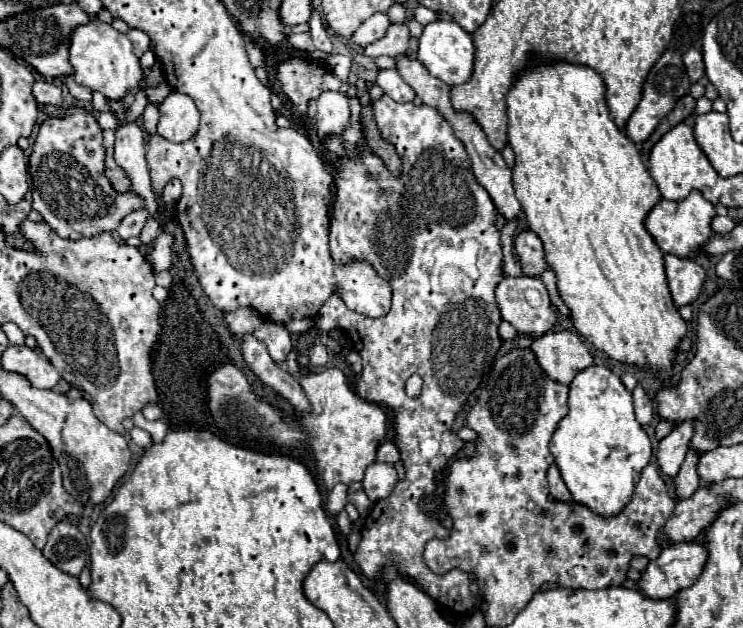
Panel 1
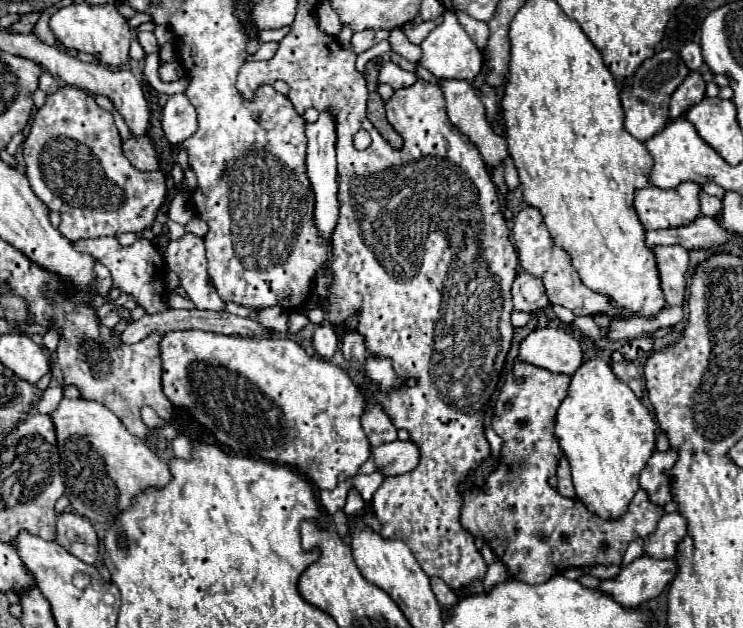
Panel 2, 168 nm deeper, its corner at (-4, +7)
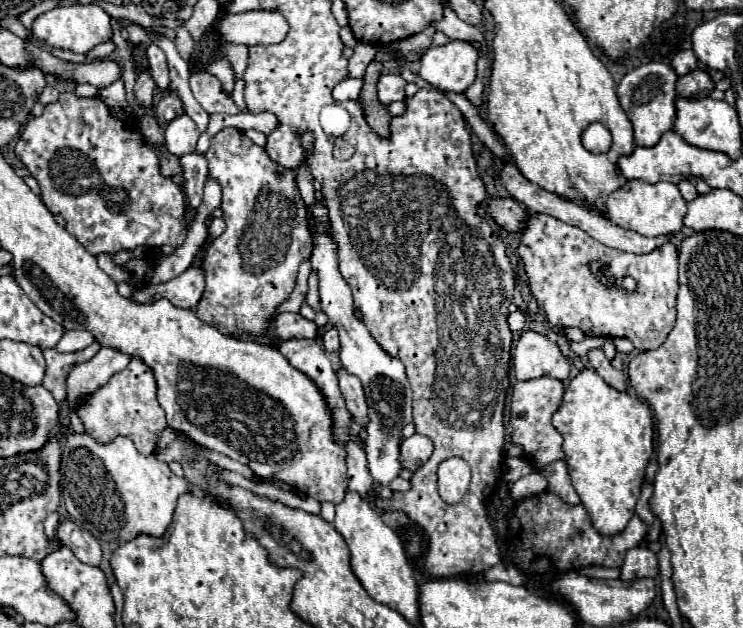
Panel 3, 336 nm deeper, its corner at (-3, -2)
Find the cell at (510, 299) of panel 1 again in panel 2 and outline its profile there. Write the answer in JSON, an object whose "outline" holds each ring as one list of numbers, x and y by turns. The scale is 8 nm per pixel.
{"outline":[[519,273,511,287,513,295,513,309,523,313,535,313,541,309,547,309,551,305,545,285,541,285,539,277,533,277,531,273]]}

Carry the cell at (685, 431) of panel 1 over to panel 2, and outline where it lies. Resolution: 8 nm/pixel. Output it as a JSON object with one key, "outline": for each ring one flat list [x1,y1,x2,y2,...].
{"outline":[[675,449,655,451,641,473,641,487,649,493,649,499,655,505,665,505,673,499,671,495,673,479,667,471,673,469,673,465,677,463,677,457,679,453]]}

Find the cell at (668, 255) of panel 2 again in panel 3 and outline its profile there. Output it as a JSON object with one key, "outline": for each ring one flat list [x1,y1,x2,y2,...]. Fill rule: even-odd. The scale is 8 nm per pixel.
{"outline":[[532,214,528,222,528,230,520,234,518,256,524,262,524,270,528,276,528,286,538,302,538,308,546,312,548,320,556,328,576,326,586,336,612,336,612,338,628,338,636,350,654,350,658,348,676,320,676,294,678,294,678,250,672,242,664,242,664,246,648,252,648,254,632,254,622,252,610,246,596,242,590,234,580,230,578,226,568,226,546,214],[590,264,602,264,600,274,608,278,610,286,598,280,598,274,590,270],[632,276,636,280,636,290,628,292,622,286,622,278]]}

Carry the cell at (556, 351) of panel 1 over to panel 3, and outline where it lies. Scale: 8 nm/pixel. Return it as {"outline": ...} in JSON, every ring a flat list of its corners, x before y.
{"outline":[[524,332,514,348,514,376,516,380,532,380,540,376,550,376,556,380,566,380,570,374,570,364,562,356,560,348,556,342,550,342,548,336,536,334,536,332]]}

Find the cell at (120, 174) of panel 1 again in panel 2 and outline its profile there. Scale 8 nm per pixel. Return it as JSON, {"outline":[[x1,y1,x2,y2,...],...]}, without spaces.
{"outline":[[147,137,127,139,123,143,123,155,129,159,129,163,135,169,141,169,141,171,155,171,157,169,157,155,155,155,155,149]]}

